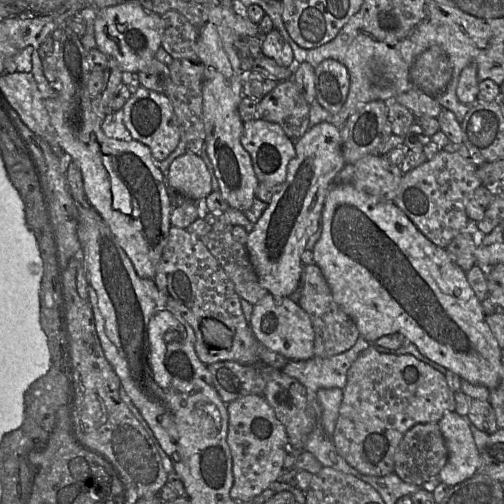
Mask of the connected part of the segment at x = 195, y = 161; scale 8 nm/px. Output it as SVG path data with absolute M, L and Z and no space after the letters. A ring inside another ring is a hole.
M185 153L174 159L168 169L166 182L169 189L201 204L212 192L209 172L198 154Z

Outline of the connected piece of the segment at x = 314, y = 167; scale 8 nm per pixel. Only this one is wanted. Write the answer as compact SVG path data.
M321 122L309 128L302 137L295 141L294 145L296 155L289 162L286 179L254 224L245 244L260 285L269 294L277 297L289 297L298 287L304 267L301 263L301 255L306 250L308 239L319 227L327 192L334 184L336 175L346 164L342 154L341 128L330 123Z

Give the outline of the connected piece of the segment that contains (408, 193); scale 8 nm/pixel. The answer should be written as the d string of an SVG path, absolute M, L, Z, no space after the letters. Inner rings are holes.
M455 149L439 150L433 159L427 160L403 174L393 202L406 214L424 236L435 245L445 249L462 231L473 231L475 235L478 235L476 222L471 221L466 213L466 205L469 198L474 190L482 185L476 170L477 166L466 161Z

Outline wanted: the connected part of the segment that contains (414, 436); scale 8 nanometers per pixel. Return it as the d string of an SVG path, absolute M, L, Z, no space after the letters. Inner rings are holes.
M420 423L400 441L394 457L394 473L408 484L420 486L439 472L448 460L448 450L438 423Z

